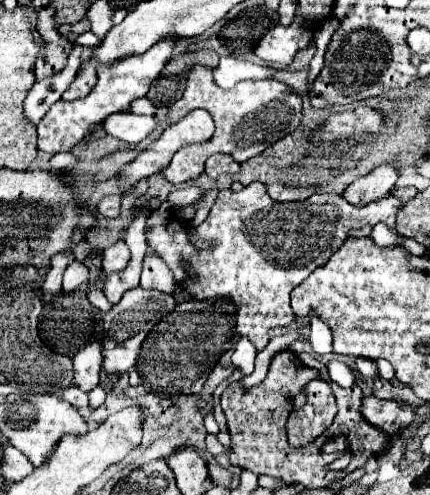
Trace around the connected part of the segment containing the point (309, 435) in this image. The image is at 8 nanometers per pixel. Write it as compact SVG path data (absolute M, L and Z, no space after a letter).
M321 379L309 381L307 389L307 403L297 413L291 411L287 421L287 433L291 447L303 447L315 441L331 423L337 414L335 397L329 383Z

